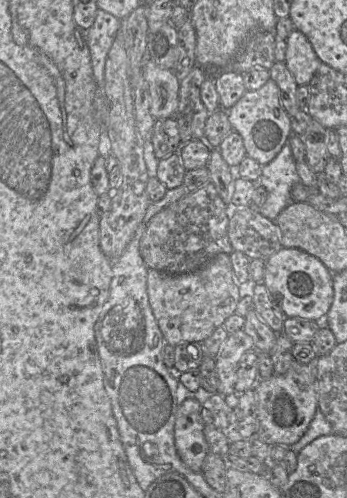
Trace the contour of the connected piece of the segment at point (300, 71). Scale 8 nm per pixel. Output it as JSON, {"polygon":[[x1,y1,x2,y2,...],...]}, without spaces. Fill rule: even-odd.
{"polygon":[[294,29,286,39,285,64,298,86,307,86,320,66,321,60,316,55,308,38]]}

